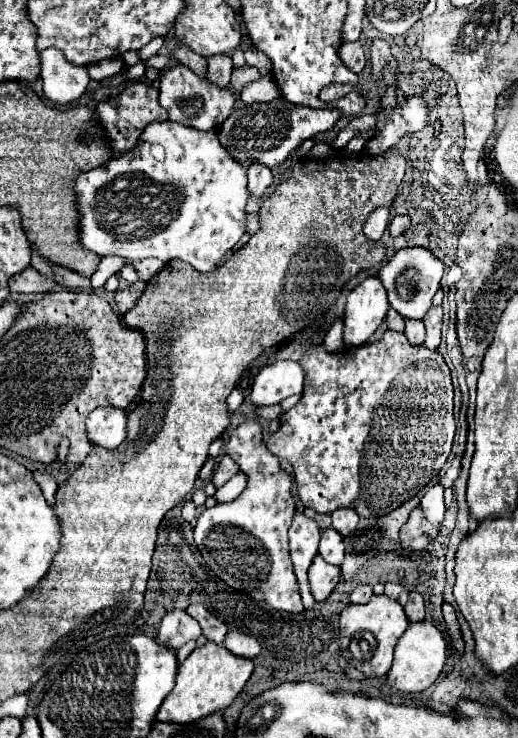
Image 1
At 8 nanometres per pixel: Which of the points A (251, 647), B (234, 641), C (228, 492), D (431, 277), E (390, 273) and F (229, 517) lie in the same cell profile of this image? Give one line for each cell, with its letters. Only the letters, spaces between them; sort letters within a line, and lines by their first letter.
A B
C
D E
F

